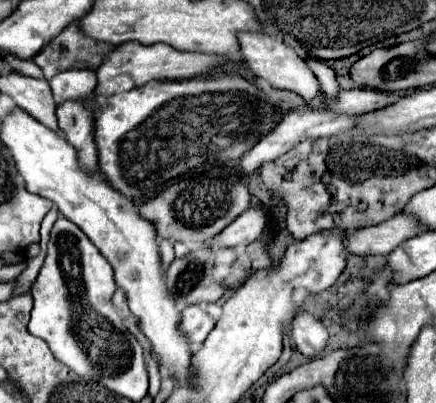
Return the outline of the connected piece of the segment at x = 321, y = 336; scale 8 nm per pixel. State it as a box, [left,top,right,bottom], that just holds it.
[292,310,328,356]

